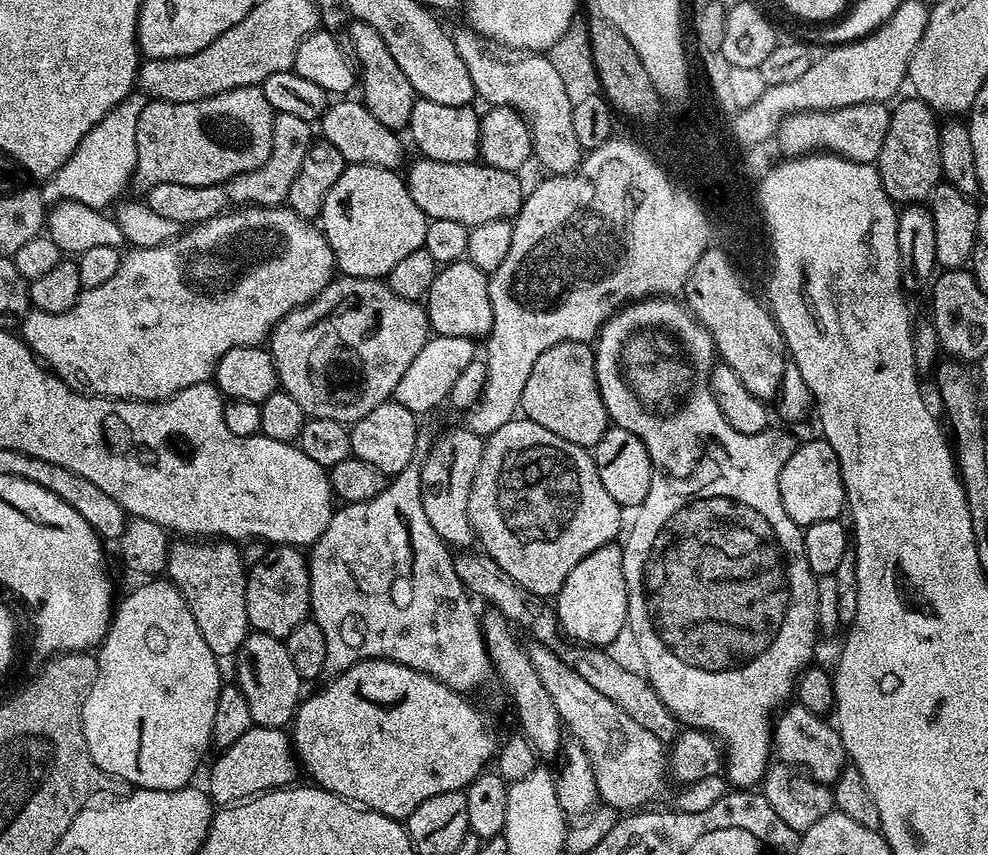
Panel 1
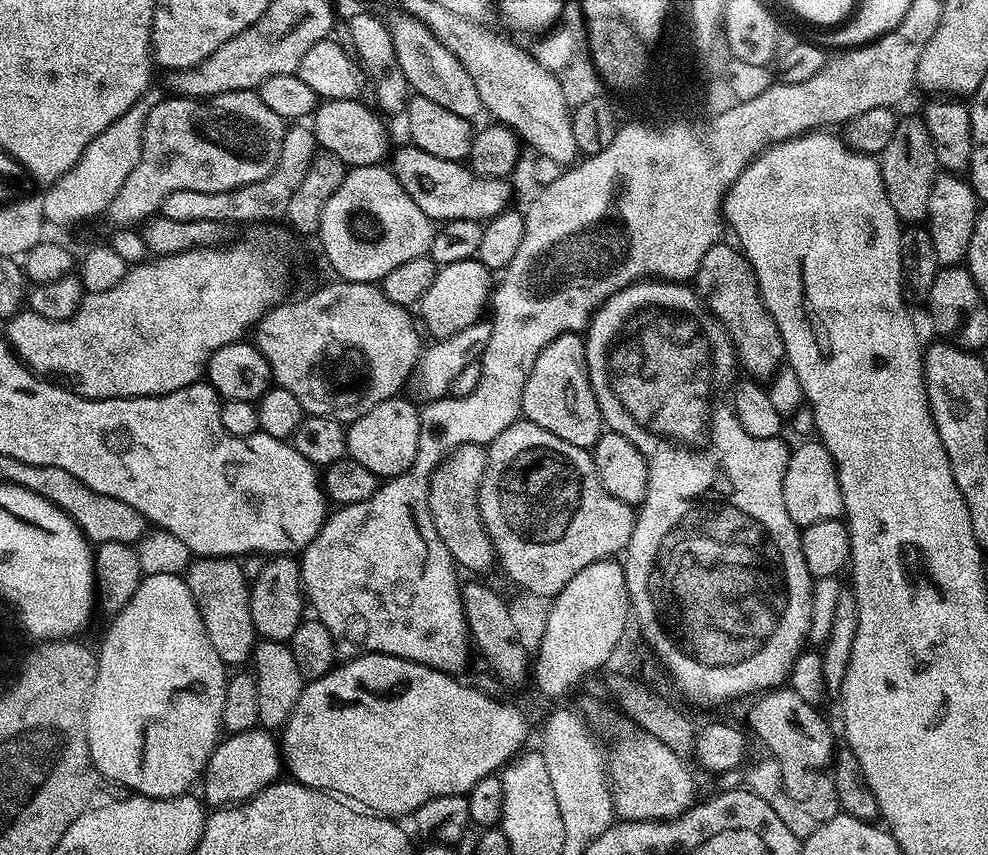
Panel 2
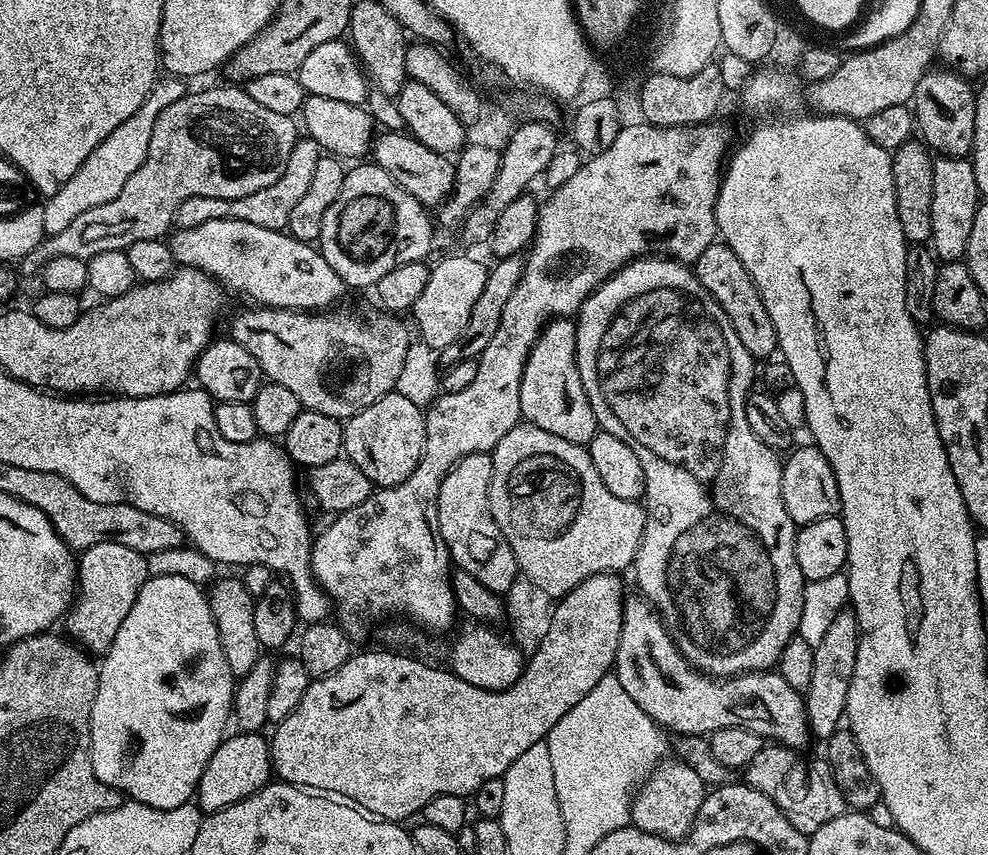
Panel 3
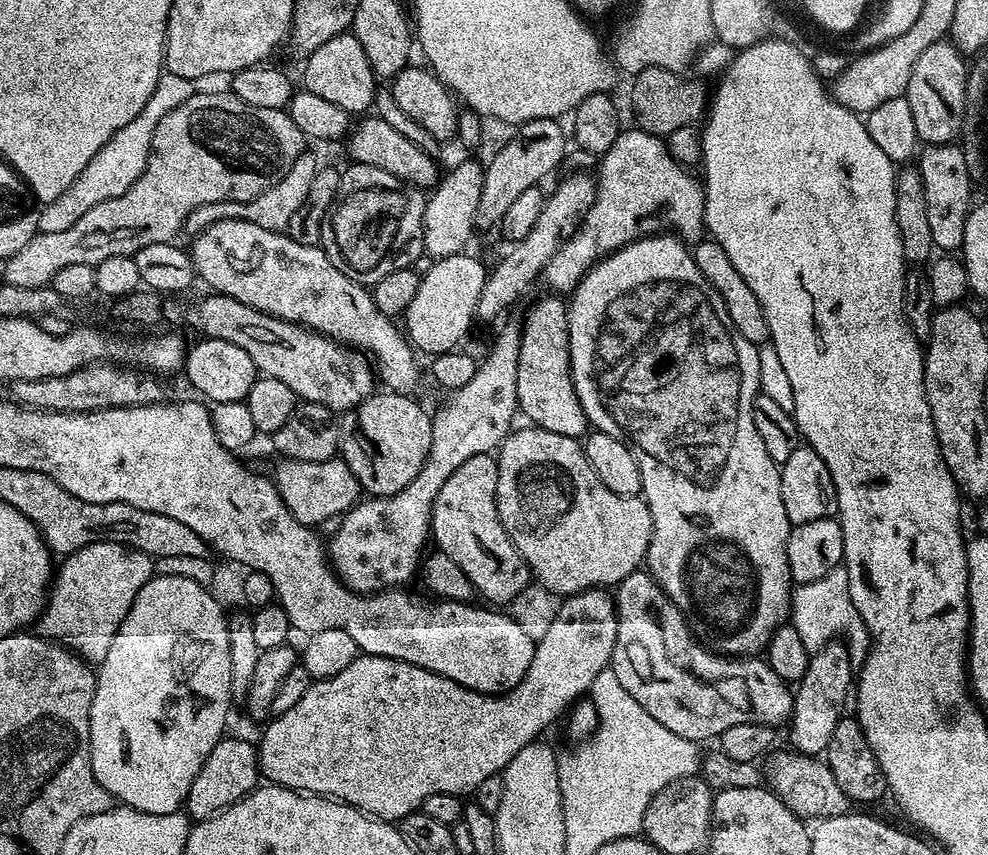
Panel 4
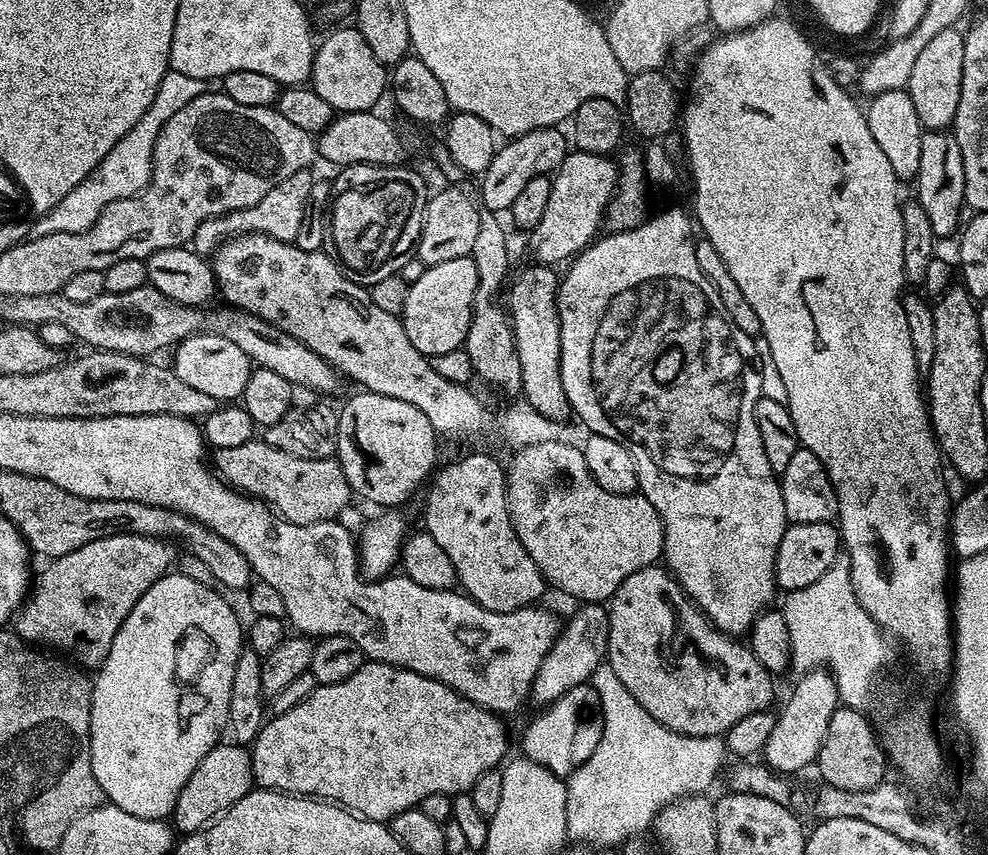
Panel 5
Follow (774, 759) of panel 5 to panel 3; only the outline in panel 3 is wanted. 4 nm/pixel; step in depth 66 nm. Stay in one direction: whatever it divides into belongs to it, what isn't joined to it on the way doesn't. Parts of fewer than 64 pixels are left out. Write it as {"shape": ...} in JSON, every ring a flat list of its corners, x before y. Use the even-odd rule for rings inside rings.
{"shape":[[846,606,834,614,834,622,822,634,822,642,814,645,813,666,810,684,802,692,806,706,808,730,820,742,827,742,841,727,846,716,846,694,850,694,850,682,854,678,854,658,858,658,860,627,856,625,856,614]]}

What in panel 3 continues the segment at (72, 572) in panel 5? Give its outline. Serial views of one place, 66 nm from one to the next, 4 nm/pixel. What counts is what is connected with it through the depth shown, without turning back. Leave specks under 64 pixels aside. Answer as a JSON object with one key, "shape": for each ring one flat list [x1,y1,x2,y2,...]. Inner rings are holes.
{"shape":[[98,542,79,553,76,565,76,595,62,624,68,627,67,635,89,654,103,654,110,650,114,634,122,626,138,590,149,578,148,557,130,546,118,542]]}

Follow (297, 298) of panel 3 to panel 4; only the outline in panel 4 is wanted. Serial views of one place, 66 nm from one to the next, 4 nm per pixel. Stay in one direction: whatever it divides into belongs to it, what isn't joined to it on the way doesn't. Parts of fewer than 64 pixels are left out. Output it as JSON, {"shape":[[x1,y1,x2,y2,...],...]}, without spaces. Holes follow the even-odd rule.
{"shape":[[219,220,193,240,196,241,190,247,192,268,201,281,204,279,212,287,209,289,213,293,238,298,238,302,246,302,246,306,254,306,254,310,262,310,286,322,301,324,312,332,321,332,337,344,359,350,374,361,379,383,385,389,405,394,415,393,415,388,420,384,420,368,416,365,417,353,407,335,401,331,393,317,382,314,382,310,374,306,372,293,365,285,346,278,346,274,334,266,332,256,323,247,302,246,284,232,262,230,262,226,254,226,254,222,245,220]]}

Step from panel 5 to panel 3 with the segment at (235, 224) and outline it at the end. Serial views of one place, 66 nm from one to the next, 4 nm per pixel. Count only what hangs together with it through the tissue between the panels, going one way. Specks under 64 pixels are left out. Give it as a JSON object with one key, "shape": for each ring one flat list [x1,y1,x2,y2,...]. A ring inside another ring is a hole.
{"shape":[[307,138,297,139,294,150,290,150,290,159,286,161,286,170,282,170,282,178,262,190,254,190,254,194,246,194,246,198,186,198,182,206,178,206,174,221,176,228,202,226,202,222,210,222,214,218,234,218,242,222,254,222,254,226,266,226,270,230,284,230,288,227,290,213,294,206,310,187,314,169,318,167,318,158,322,150,318,142]]}

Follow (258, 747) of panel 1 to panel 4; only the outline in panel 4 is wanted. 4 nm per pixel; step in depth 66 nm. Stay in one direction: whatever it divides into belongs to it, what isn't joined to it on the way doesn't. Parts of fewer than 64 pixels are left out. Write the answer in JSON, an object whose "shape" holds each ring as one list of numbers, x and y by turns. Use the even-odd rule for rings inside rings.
{"shape":[[219,740,214,750,210,750,206,762,202,762,202,770,198,770,198,778,194,778,194,786,190,786,186,801,187,815,193,821,217,816,219,812,225,812,230,805,251,794,260,779,260,758,253,741,251,744,248,740]]}

